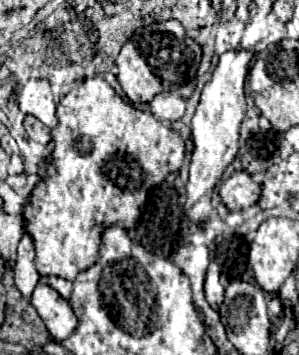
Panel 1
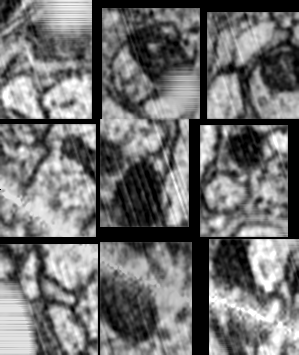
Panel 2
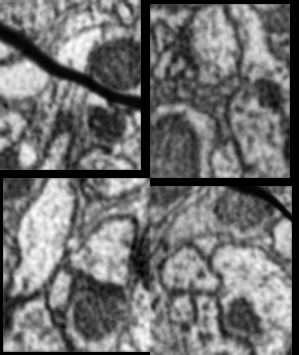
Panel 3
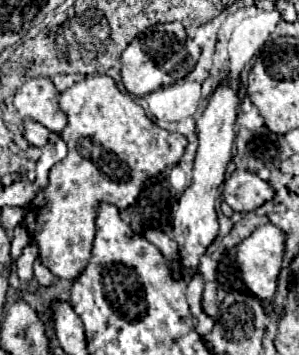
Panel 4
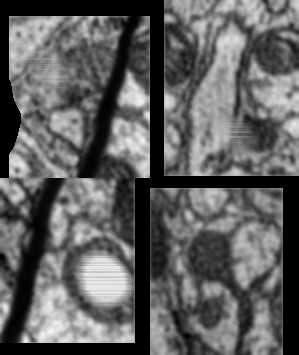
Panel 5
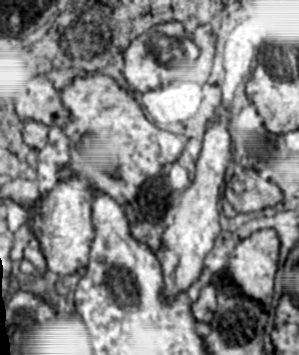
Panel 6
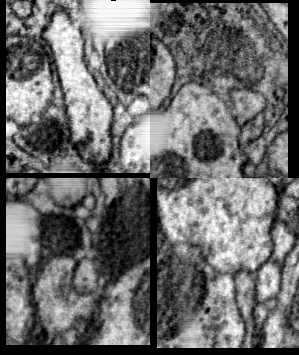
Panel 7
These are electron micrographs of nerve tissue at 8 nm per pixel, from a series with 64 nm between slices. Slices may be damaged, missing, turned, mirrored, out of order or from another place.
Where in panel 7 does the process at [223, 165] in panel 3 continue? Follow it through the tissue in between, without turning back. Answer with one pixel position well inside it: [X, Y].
[267, 279]

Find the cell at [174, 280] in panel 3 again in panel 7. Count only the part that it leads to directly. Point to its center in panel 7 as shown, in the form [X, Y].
[246, 104]

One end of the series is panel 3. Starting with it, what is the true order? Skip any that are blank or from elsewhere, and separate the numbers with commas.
3, 6, 4, 2, 1, 5, 7

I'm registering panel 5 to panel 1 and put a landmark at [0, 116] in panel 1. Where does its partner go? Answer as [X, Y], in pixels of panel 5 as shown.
[27, 139]

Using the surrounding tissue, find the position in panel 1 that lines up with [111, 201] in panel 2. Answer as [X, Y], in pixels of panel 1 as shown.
[130, 216]

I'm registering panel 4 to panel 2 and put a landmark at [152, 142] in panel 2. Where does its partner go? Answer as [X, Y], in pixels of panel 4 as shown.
[171, 157]

